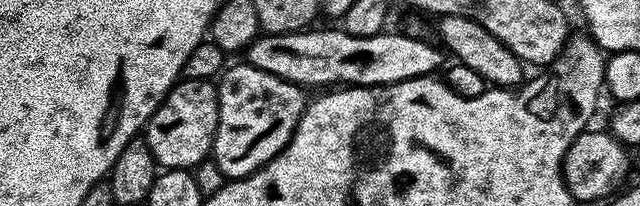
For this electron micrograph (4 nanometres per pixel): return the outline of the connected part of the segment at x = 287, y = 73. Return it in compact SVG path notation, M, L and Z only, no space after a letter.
M317 27L300 32L262 34L249 43L243 53L244 59L259 70L267 70L267 74L275 74L306 89L394 84L420 76L433 76L441 64L436 46L417 36L404 36L390 30L376 32L373 36L356 36L340 27Z

